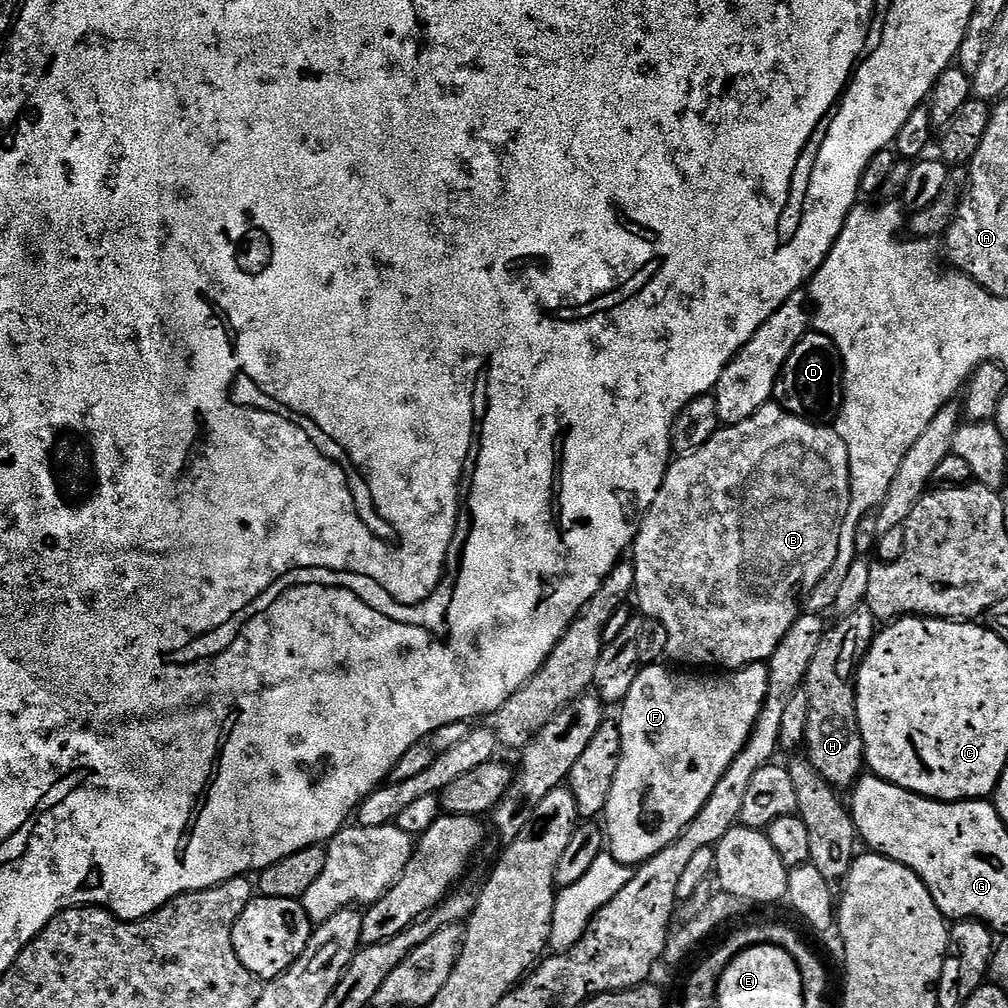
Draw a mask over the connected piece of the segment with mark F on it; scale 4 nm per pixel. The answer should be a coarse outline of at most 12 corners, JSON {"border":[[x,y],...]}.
{"border":[[767,663],[641,667],[602,813],[618,862],[669,848],[748,744]]}

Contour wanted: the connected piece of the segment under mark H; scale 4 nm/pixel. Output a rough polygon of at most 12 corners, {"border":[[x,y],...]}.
{"border":[[861,606],[825,631],[806,681],[806,758],[851,789],[866,768],[854,673],[878,631]]}

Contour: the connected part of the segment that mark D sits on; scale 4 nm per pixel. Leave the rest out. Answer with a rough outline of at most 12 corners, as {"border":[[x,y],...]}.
{"border":[[826,334],[794,346],[779,387],[795,416],[835,417],[844,360]]}

